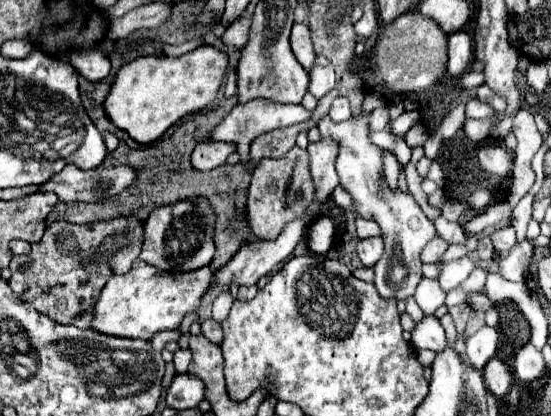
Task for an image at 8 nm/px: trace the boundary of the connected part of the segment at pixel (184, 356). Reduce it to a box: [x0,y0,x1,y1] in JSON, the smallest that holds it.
[173,348,191,372]

